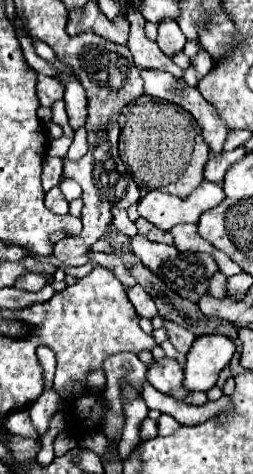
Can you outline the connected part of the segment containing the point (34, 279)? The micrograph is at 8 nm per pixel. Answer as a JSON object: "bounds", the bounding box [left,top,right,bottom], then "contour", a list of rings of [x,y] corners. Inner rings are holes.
{"bounds":[16,274,48,292],"contour":[[[24,274],[20,280],[16,280],[16,288],[28,290],[28,292],[38,292],[48,284],[48,276],[46,274]]]}

